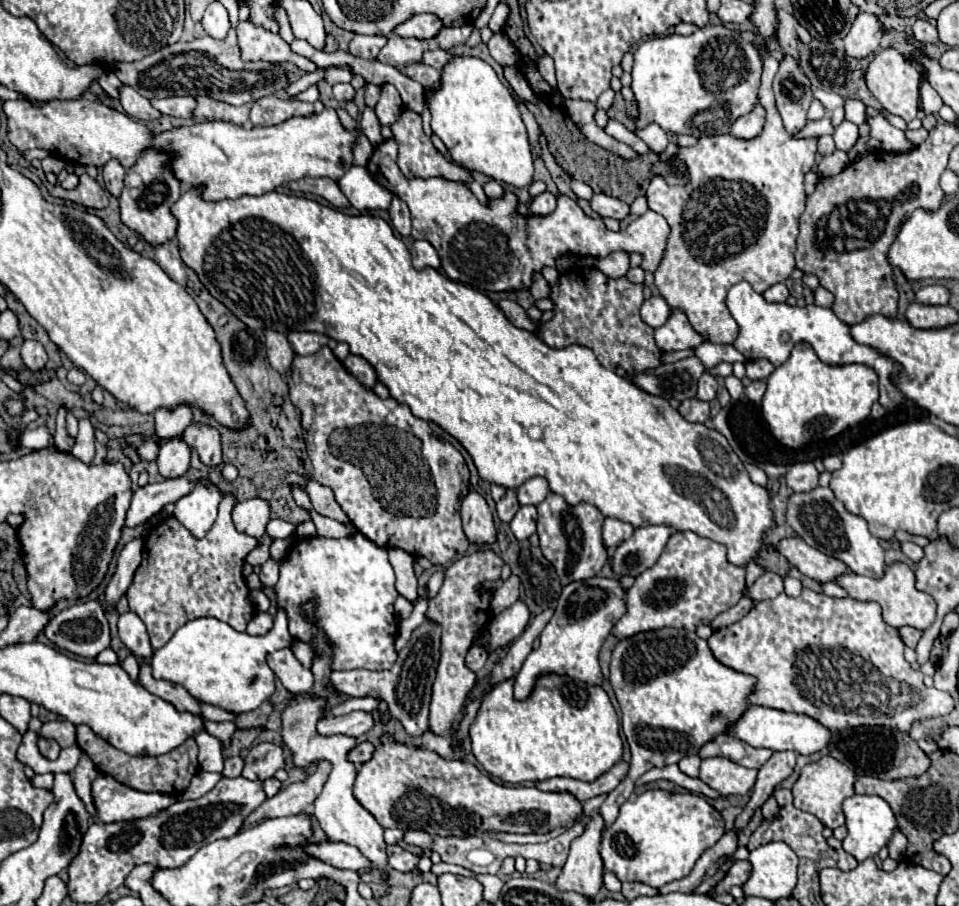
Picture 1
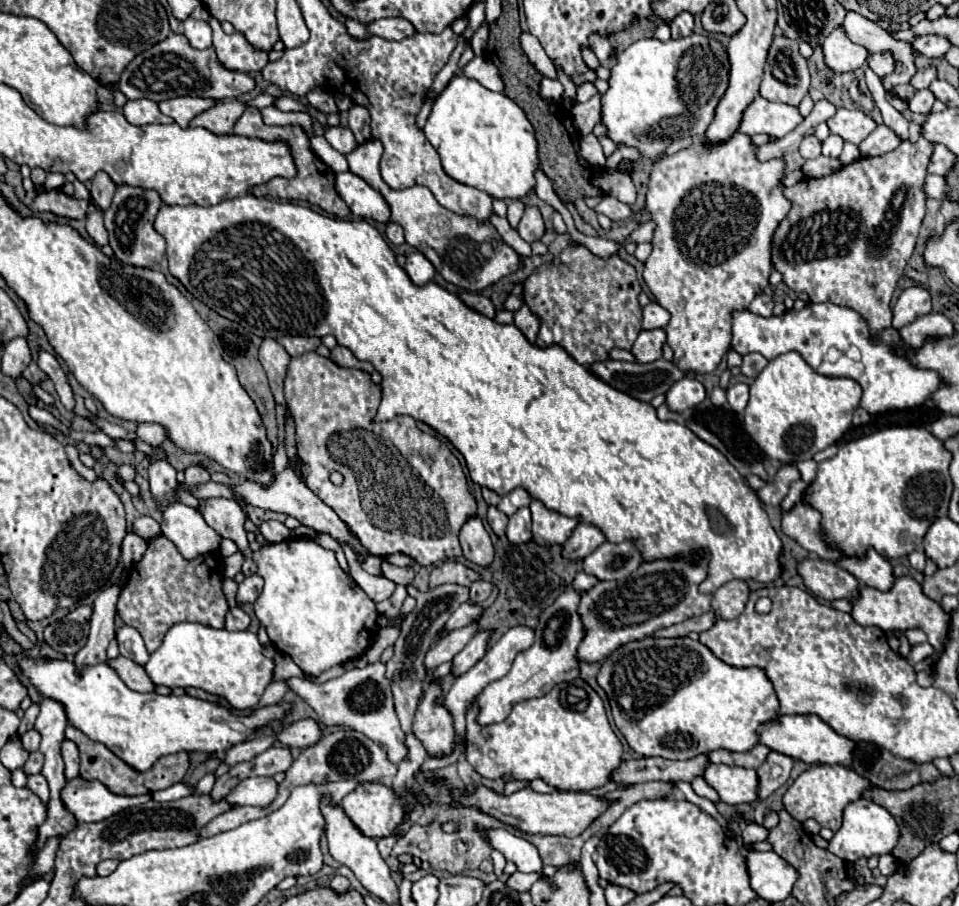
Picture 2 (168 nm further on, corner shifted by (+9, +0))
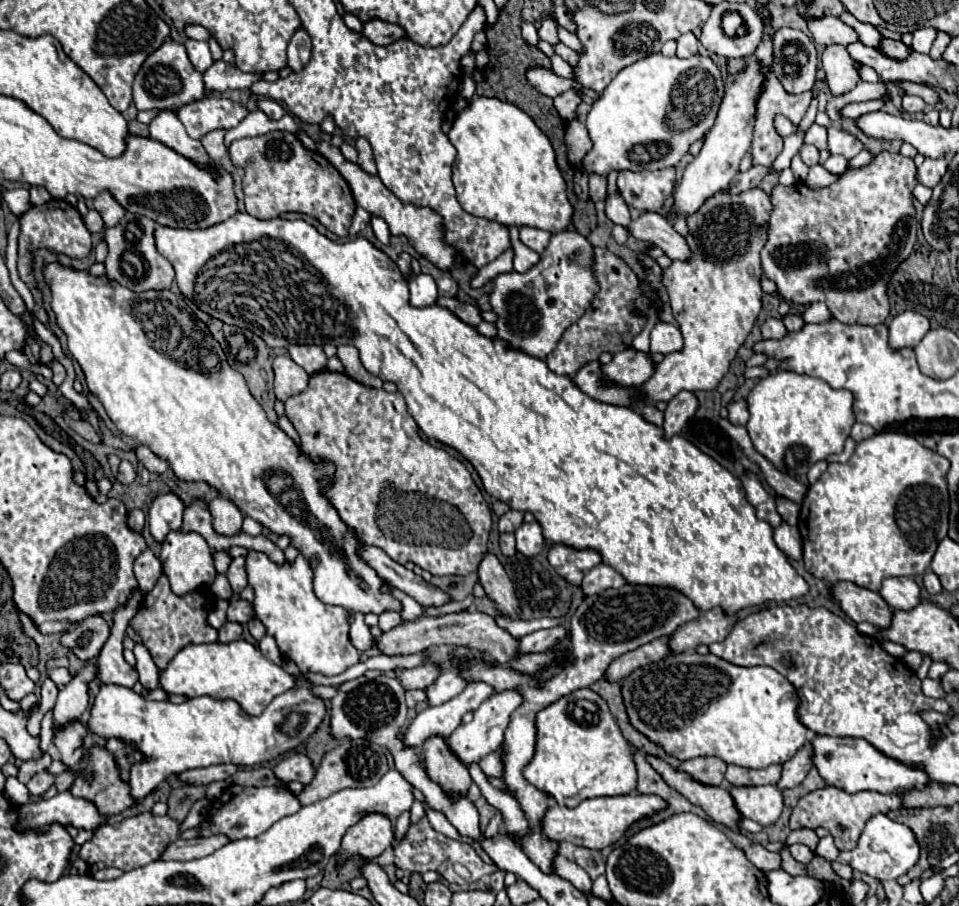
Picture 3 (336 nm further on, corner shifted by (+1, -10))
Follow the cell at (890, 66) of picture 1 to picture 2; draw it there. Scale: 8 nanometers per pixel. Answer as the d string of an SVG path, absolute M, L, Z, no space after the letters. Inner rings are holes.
M875 53L869 57L869 67L879 75L879 79L883 79L893 73L895 61L891 59L891 53Z

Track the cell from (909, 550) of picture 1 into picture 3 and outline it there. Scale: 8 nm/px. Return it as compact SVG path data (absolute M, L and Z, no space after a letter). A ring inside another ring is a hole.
M927 571L925 575L923 575L923 579L925 579L925 589L927 589L927 593L929 595L937 595L937 593L941 593L941 583L939 583L939 579L937 579L937 575L933 575L931 571Z

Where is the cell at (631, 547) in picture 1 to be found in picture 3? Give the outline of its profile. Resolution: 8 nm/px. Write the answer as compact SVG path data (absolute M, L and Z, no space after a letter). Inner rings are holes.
M601 563L585 575L585 579L581 583L581 591L583 591L583 595L595 595L609 587L623 587L623 585L625 585L623 577L613 567Z

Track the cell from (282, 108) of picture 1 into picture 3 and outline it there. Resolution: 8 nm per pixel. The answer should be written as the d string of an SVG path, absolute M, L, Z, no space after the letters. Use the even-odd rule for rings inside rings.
M271 131L271 133L259 135L259 137L247 137L247 139L233 141L231 147L229 147L229 155L231 155L233 165L243 169L245 207L247 207L249 215L253 215L257 219L275 219L275 217L279 217L281 213L287 213L287 211L303 213L303 215L315 217L325 229L329 229L337 237L347 235L355 207L357 207L347 181L341 177L341 173L321 153L305 149L293 133Z

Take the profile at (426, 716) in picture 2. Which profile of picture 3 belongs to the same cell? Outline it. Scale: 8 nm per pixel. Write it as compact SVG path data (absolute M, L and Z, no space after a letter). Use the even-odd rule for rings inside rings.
M443 737L427 739L421 747L421 755L425 755L425 771L433 783L437 783L447 795L467 795L471 785L469 769L449 755Z

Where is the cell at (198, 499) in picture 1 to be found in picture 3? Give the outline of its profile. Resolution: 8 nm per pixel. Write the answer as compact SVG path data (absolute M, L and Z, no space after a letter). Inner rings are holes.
M181 531L169 533L167 539L163 541L159 561L163 565L163 575L167 575L167 579L169 579L171 591L179 597L187 595L191 591L209 587L217 575L217 571L213 567L213 557L211 557L209 545L205 543L205 539L201 539L201 535L193 535L193 533L181 533Z

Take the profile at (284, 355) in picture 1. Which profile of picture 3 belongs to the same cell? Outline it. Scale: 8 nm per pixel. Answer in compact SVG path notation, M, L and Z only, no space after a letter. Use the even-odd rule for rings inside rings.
M279 355L273 361L275 371L275 397L279 401L287 401L289 397L303 393L307 389L309 375L305 369L301 369L289 355Z

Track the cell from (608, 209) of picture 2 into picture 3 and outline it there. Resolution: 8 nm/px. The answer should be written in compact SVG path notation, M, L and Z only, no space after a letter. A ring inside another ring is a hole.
M643 213L639 219L631 221L629 233L635 239L653 243L665 251L667 257L679 261L691 261L691 249L683 235L679 235L671 221L659 213Z

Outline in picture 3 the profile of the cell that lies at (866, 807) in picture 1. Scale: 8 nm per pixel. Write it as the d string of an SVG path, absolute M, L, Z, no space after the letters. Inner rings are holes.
M875 815L867 821L861 833L859 845L851 851L839 853L837 859L855 871L867 873L879 881L887 881L887 879L897 879L905 875L919 861L919 843L909 827L897 821L891 821L887 815Z

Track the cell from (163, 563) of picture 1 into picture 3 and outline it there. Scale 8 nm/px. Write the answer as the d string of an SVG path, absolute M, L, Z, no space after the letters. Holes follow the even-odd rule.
M161 575L161 579L157 581L157 585L153 587L153 591L149 591L141 603L141 609L137 611L137 615L131 619L133 629L141 635L143 645L149 649L155 665L163 671L169 661L187 645L191 643L215 643L217 641L217 631L207 625L207 613L213 607L213 597L209 597L209 593L205 589L177 597L173 595L173 591L169 591L169 581L165 579L165 575Z

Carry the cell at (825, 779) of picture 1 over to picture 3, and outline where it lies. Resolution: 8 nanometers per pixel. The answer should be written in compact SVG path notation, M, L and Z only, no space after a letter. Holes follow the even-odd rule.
M825 787L825 789L817 789L807 793L803 799L799 799L797 807L791 813L789 825L791 829L817 829L817 827L825 827L829 829L829 833L835 839L835 847L839 851L849 851L857 847L859 835L865 827L865 823L877 815L877 813L889 813L895 809L901 809L903 801L899 795L881 795L875 791L861 791L857 795L849 795L837 787Z

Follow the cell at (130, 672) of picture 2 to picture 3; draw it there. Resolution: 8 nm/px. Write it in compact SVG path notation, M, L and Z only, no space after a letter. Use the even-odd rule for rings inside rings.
M135 591L129 601L125 603L125 607L115 611L115 623L111 627L111 635L107 639L107 643L103 645L99 657L97 657L97 665L99 665L99 677L105 685L123 685L123 687L133 687L133 683L139 679L137 671L123 659L123 637L125 637L125 629L129 619L135 615L135 611L141 607L141 593Z

